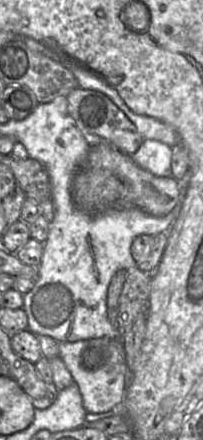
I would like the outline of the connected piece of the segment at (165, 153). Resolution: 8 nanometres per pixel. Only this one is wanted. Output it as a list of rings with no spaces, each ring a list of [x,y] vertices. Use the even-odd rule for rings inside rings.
[[[145,139],[131,157],[137,165],[157,177],[172,177],[172,148],[160,141]]]

